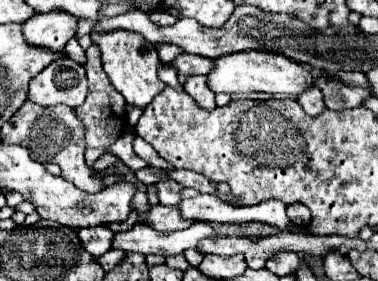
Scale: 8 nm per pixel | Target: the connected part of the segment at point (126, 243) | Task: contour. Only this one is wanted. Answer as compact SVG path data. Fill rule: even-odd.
M136 222L130 230L114 234L114 248L124 252L172 256L182 254L186 248L196 248L202 238L214 236L216 232L208 222L194 222L190 228L180 232L156 232L148 224Z

